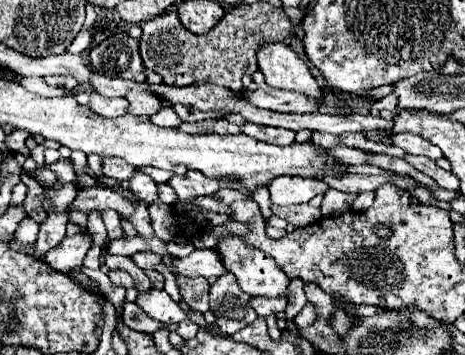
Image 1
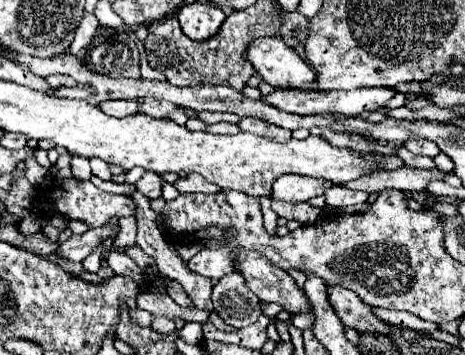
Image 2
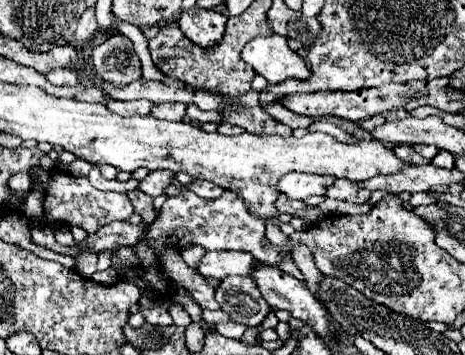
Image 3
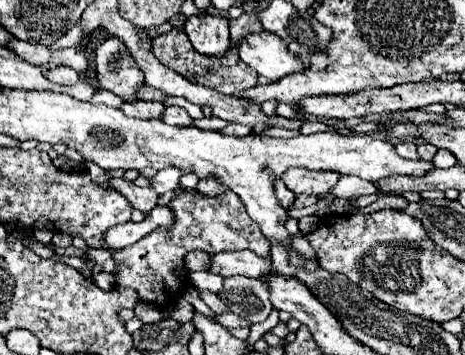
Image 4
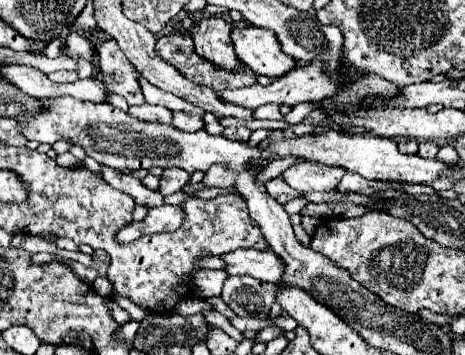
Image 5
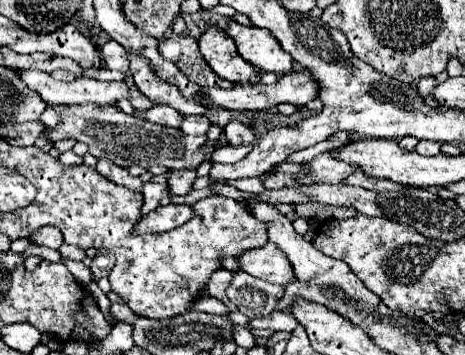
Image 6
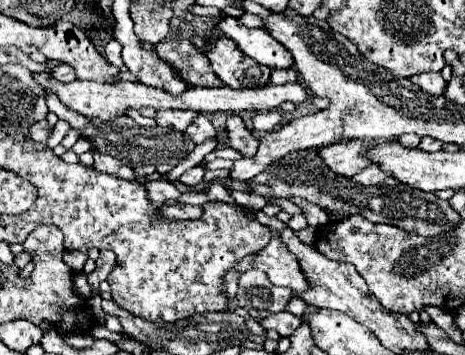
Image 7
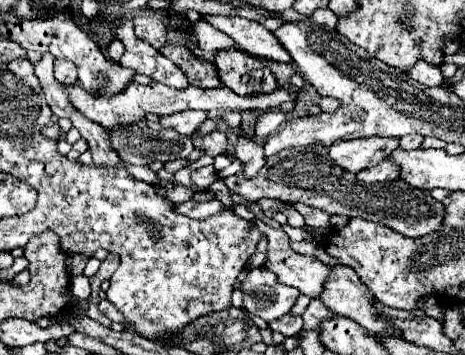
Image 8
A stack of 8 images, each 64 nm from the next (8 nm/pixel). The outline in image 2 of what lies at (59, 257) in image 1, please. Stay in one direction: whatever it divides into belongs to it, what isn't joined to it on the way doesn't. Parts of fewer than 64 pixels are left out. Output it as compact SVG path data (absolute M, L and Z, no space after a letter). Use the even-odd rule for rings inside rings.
M102 226L102 228L90 228L86 234L80 234L80 236L72 234L68 240L58 242L58 248L54 250L54 254L64 260L82 262L102 240L110 236L110 232L112 232L110 226Z

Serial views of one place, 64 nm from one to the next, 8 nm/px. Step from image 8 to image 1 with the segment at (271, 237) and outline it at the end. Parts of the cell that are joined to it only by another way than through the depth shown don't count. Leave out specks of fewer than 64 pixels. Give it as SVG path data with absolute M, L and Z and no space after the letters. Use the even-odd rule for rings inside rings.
M194 250L186 258L176 258L172 262L172 268L176 274L188 278L218 278L226 272L224 264L220 264L220 254L216 250Z

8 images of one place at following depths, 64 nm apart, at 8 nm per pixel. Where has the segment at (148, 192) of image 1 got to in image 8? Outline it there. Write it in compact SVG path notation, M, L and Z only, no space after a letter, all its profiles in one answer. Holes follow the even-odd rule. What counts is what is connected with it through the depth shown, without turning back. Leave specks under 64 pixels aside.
M202 166L202 168L198 168L198 170L192 172L192 182L194 182L198 188L208 188L214 180L216 180L214 166Z

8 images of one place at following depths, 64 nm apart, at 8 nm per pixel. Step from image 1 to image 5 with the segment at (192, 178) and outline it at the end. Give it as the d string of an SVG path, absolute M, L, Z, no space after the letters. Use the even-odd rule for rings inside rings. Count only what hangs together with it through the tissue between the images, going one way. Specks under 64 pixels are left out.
M212 166L204 174L202 184L204 184L204 188L230 188L232 186L232 176L228 176L228 172L224 172L224 168Z

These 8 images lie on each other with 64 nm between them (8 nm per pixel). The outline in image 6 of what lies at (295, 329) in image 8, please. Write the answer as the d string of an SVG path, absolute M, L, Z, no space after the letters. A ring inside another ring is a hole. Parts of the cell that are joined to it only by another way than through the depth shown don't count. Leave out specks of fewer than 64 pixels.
M272 312L264 318L252 318L248 320L248 330L258 330L258 328L268 328L274 332L292 332L298 326L296 318L288 312Z

